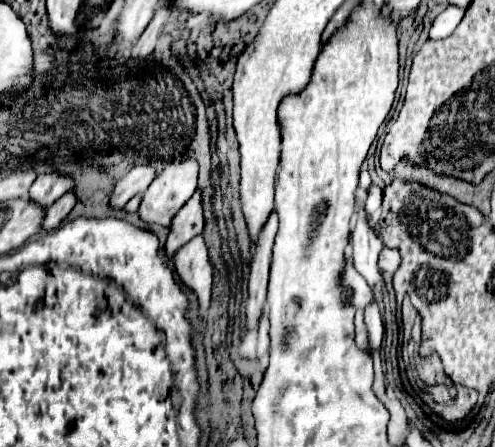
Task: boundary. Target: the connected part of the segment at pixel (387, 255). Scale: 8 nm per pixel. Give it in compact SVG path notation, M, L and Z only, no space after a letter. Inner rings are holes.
M383 247L378 260L378 265L382 273L393 275L399 268L401 257L396 249Z

